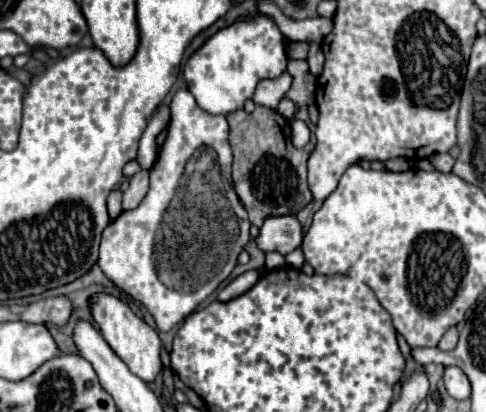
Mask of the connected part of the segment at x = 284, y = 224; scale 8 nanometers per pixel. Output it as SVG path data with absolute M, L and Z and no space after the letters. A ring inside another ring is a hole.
M267 216L255 238L257 248L263 252L279 252L287 256L303 242L303 226L297 216Z

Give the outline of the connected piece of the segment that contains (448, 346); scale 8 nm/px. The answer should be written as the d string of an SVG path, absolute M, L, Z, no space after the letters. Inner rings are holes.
M451 326L451 328L443 334L443 338L441 338L441 342L439 342L439 348L441 348L441 350L453 350L455 344L457 344L457 340L459 340L459 332L457 332L455 326Z

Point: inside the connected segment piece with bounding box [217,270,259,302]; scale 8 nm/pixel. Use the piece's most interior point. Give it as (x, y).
(243, 282)

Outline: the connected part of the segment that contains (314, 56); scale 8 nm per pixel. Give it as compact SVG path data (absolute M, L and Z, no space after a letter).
M314 42L309 43L307 62L309 64L310 72L315 77L318 77L323 70L325 62L325 57L319 44Z

